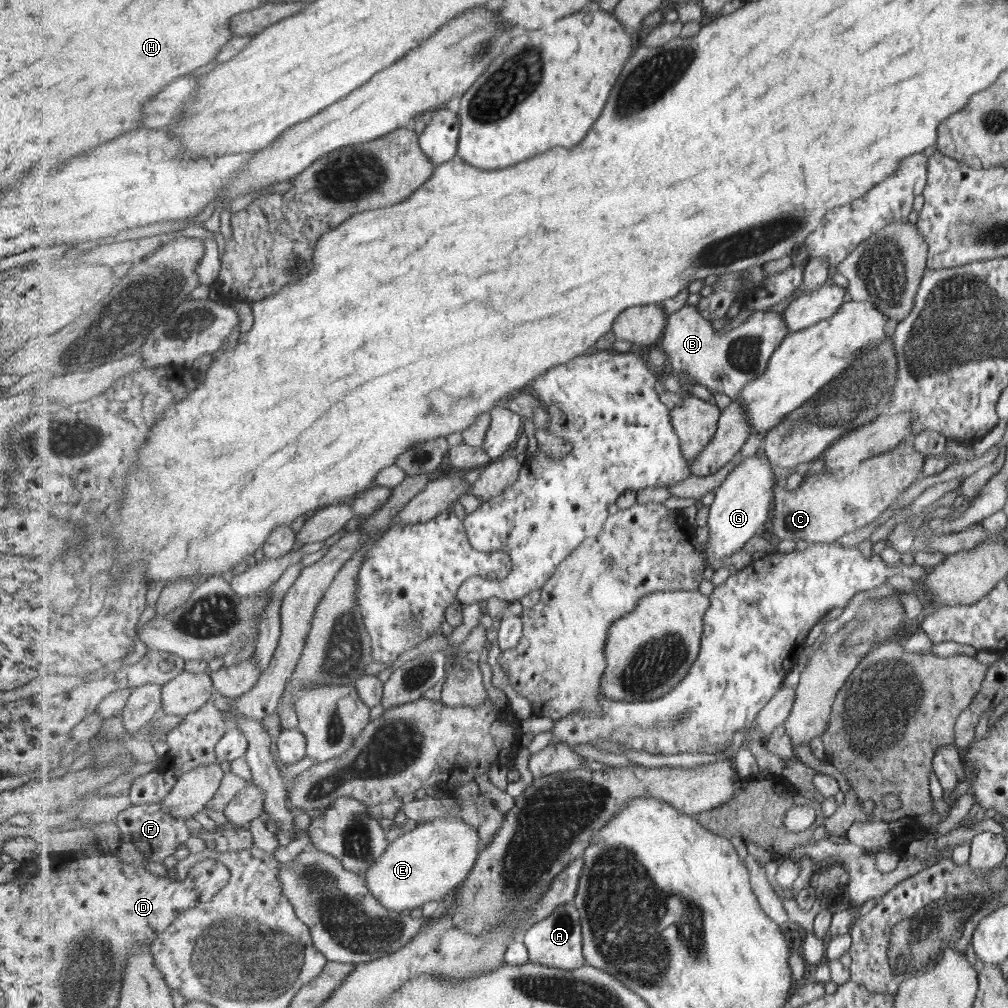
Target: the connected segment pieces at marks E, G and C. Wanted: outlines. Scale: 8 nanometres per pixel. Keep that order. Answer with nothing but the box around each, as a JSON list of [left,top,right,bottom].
[[366,818,481,911],[704,454,777,563],[772,436,924,546]]

